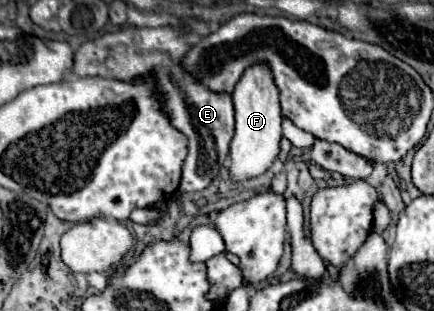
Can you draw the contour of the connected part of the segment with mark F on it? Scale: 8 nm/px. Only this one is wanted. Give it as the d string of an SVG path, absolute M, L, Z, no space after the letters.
M258 63L244 71L242 79L236 83L232 93L234 109L236 109L236 135L230 143L230 179L234 183L244 183L246 179L260 177L274 159L280 155L280 139L282 139L282 115L278 103L278 89L274 85L272 73L266 63Z

